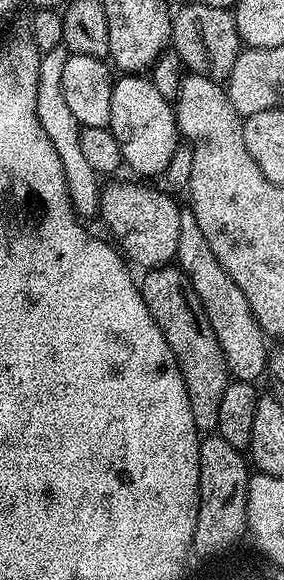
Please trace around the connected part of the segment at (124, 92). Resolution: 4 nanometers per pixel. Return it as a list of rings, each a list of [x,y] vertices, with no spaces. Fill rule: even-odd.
[[[123,75],[120,76],[113,84],[113,99],[111,100],[111,124],[109,126],[111,133],[117,139],[117,147],[121,147],[121,155],[123,156],[123,165],[128,169],[131,168],[133,172],[140,173],[140,178],[149,179],[145,177],[158,178],[161,173],[165,171],[169,164],[169,159],[173,157],[173,153],[181,148],[181,134],[177,123],[175,122],[175,110],[172,102],[165,99],[165,95],[161,95],[161,91],[157,91],[157,87],[153,87],[150,76],[147,75]]]

